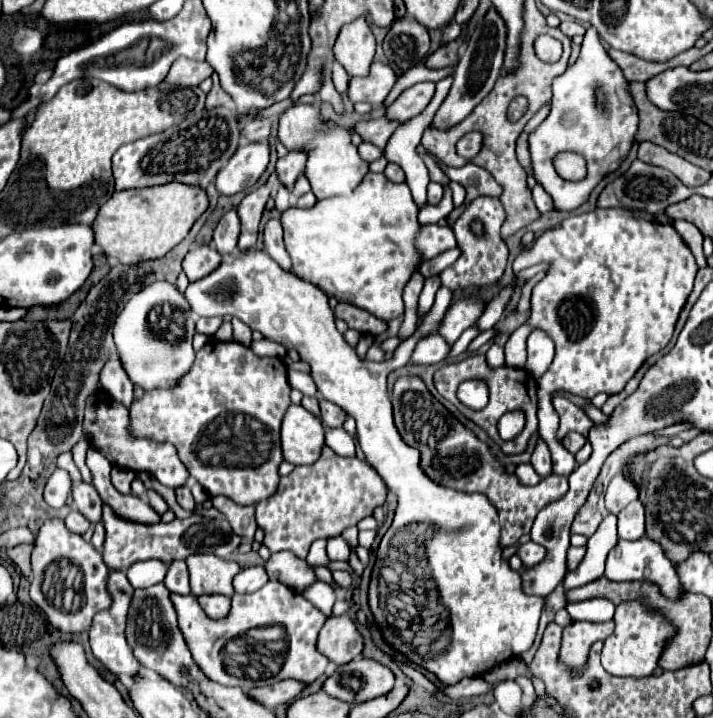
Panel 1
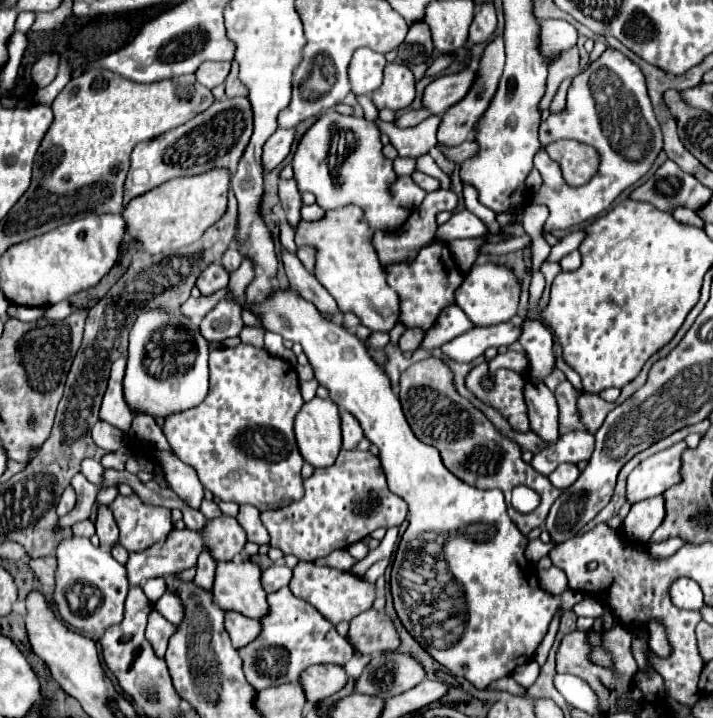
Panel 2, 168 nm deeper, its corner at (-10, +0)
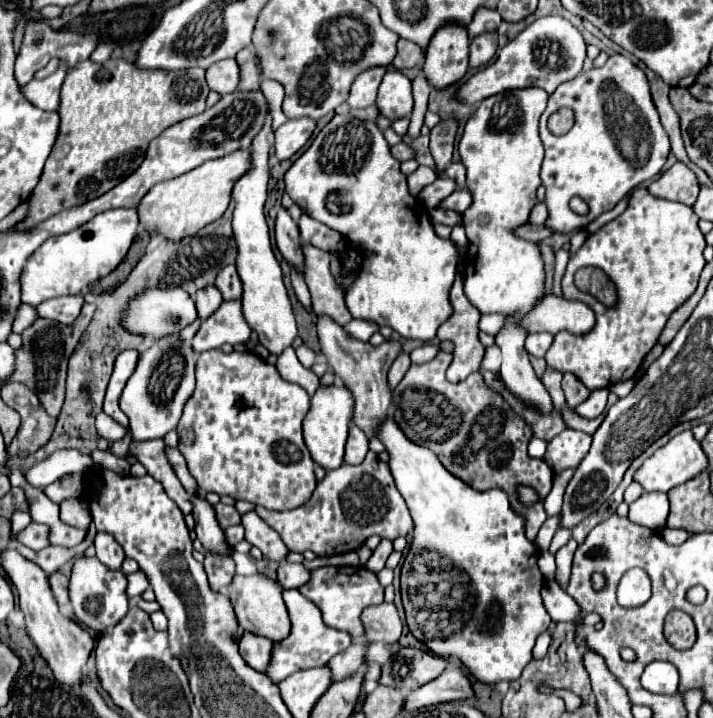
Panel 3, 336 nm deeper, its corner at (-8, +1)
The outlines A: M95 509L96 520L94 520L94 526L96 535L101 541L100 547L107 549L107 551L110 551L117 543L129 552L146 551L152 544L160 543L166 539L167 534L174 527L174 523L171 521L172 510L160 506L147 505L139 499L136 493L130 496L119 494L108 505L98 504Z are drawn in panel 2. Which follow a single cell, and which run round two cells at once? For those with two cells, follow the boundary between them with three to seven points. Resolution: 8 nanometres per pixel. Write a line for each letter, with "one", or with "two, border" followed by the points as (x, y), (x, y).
A: two, border (108, 504), (108, 508), (118, 528), (118, 542)

